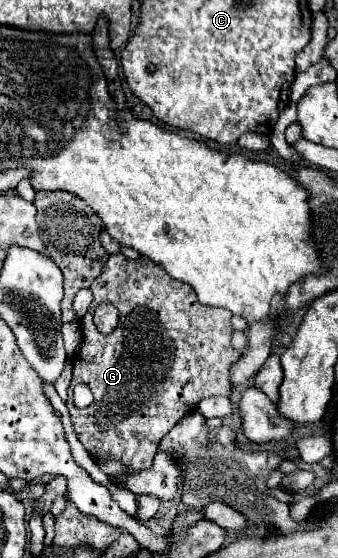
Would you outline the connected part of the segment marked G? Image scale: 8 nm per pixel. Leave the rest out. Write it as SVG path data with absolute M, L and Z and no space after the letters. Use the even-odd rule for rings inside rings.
M124 254L110 256L102 274L94 280L90 290L94 294L94 302L80 320L82 346L72 360L74 376L70 388L76 384L86 384L94 394L94 402L86 408L78 408L70 392L66 406L70 410L76 436L90 452L90 456L94 460L118 458L128 466L126 472L134 474L152 466L158 442L188 412L196 410L198 402L216 394L232 394L230 368L242 356L242 352L234 350L230 344L232 312L200 304L188 284L170 278L146 256L140 256L138 260L128 260ZM100 302L110 302L120 310L120 322L112 334L100 334L92 322L94 308Z

